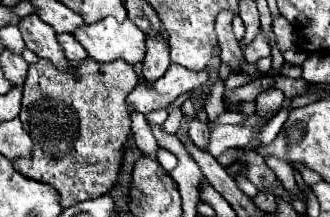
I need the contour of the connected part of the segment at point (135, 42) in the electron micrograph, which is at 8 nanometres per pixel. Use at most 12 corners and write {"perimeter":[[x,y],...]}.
{"perimeter":[[104,18],[74,38],[96,62],[144,60],[146,34]]}

